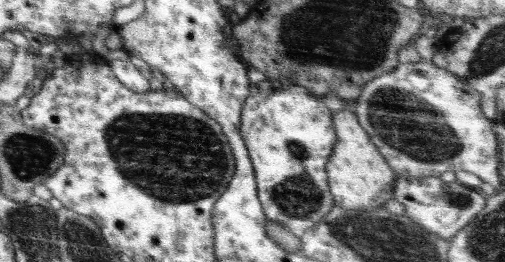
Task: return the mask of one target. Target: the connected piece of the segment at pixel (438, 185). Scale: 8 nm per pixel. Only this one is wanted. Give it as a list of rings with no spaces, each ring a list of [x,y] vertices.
[[[396,176],[392,191],[394,199],[404,205],[406,215],[410,219],[422,225],[426,231],[434,233],[440,239],[448,239],[448,241],[482,211],[486,198],[484,193],[478,193],[478,190],[468,189],[457,181],[444,183],[439,177],[407,179]]]

